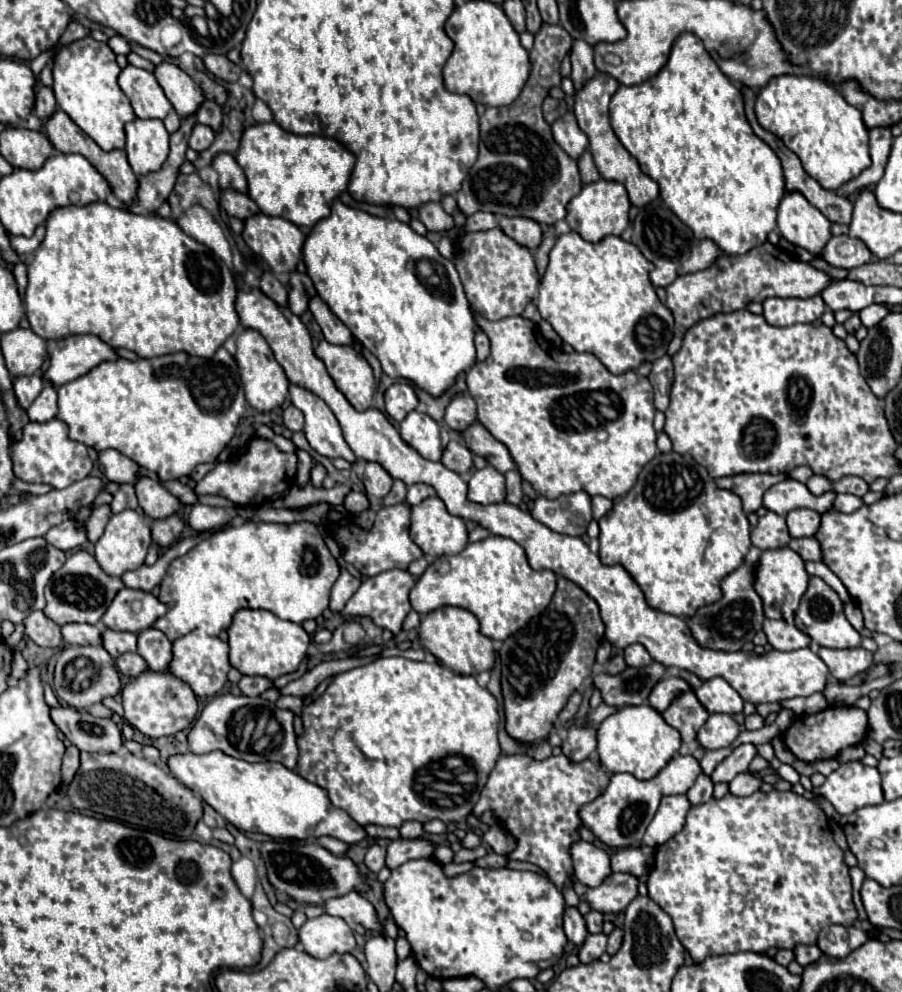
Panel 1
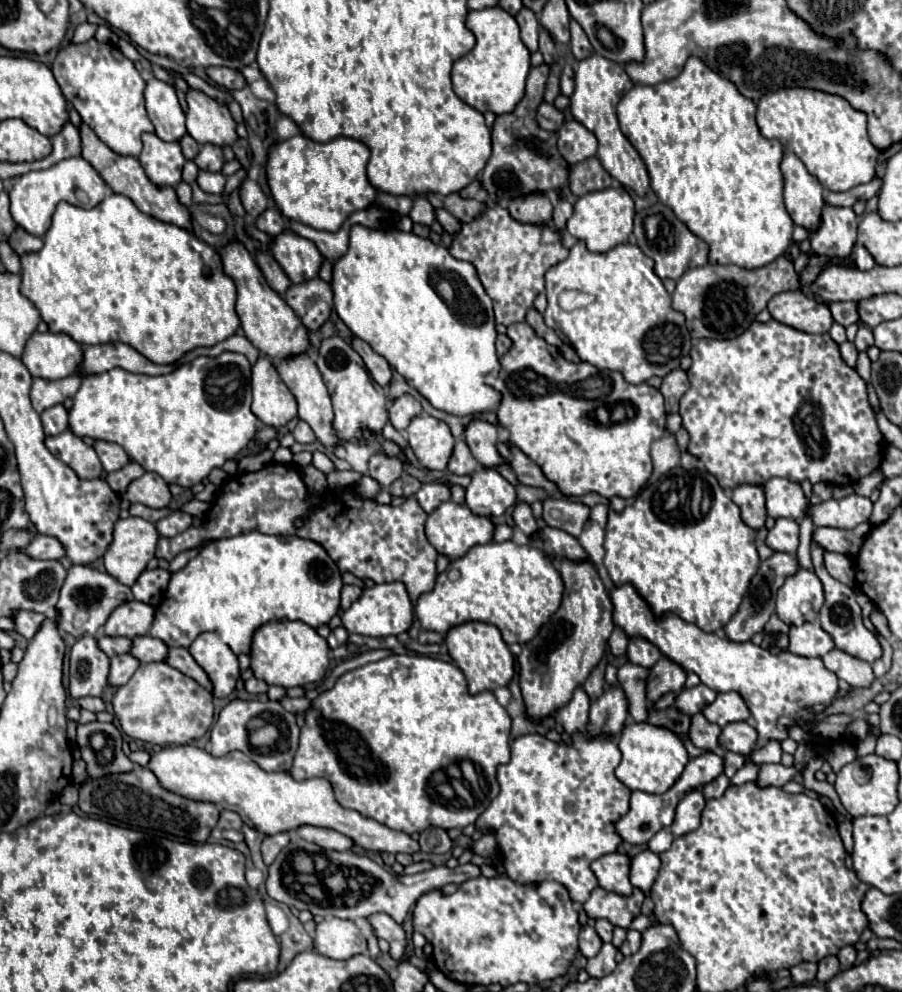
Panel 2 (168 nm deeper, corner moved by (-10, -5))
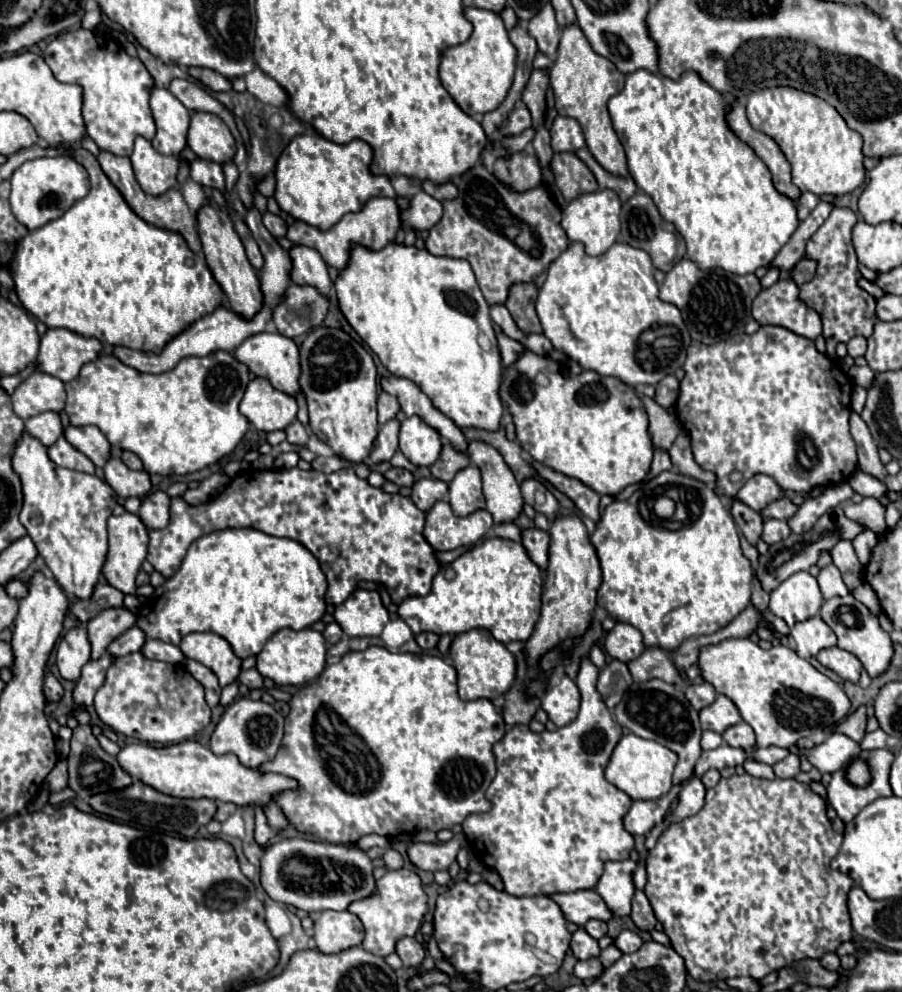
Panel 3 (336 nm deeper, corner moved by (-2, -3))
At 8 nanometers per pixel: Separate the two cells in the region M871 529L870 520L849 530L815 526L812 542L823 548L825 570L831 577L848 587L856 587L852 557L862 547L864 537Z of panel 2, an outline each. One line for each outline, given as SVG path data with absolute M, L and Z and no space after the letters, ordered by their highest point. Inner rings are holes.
M870 520L849 530L815 526L812 532L812 542L820 545L823 550L834 551L852 558L862 547L864 537L870 533L871 529Z
M824 550L823 559L825 570L831 577L848 587L856 587L855 565L852 563L852 558L834 551Z

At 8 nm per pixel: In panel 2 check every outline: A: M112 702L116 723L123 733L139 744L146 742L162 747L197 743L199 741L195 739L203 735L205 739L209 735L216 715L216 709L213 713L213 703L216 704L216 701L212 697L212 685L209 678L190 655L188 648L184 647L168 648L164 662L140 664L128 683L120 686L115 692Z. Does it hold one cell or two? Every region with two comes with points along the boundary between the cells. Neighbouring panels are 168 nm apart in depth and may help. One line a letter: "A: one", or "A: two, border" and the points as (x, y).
A: two, border (163, 662), (194, 678), (211, 692)

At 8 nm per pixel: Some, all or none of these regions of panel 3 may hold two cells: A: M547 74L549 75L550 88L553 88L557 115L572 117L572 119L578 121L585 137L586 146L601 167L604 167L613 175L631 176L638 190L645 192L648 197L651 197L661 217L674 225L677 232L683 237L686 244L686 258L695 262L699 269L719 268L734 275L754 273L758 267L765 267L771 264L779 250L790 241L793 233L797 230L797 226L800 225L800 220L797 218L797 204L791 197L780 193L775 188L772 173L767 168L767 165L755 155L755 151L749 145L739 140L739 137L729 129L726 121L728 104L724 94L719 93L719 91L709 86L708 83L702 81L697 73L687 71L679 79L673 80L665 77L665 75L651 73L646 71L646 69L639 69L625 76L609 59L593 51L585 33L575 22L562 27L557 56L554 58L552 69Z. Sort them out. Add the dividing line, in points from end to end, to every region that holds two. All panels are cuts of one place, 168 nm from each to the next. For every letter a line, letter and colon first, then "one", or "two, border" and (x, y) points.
A: two, border (626, 76), (621, 90), (607, 102), (607, 111), (613, 130), (624, 151), (628, 175)

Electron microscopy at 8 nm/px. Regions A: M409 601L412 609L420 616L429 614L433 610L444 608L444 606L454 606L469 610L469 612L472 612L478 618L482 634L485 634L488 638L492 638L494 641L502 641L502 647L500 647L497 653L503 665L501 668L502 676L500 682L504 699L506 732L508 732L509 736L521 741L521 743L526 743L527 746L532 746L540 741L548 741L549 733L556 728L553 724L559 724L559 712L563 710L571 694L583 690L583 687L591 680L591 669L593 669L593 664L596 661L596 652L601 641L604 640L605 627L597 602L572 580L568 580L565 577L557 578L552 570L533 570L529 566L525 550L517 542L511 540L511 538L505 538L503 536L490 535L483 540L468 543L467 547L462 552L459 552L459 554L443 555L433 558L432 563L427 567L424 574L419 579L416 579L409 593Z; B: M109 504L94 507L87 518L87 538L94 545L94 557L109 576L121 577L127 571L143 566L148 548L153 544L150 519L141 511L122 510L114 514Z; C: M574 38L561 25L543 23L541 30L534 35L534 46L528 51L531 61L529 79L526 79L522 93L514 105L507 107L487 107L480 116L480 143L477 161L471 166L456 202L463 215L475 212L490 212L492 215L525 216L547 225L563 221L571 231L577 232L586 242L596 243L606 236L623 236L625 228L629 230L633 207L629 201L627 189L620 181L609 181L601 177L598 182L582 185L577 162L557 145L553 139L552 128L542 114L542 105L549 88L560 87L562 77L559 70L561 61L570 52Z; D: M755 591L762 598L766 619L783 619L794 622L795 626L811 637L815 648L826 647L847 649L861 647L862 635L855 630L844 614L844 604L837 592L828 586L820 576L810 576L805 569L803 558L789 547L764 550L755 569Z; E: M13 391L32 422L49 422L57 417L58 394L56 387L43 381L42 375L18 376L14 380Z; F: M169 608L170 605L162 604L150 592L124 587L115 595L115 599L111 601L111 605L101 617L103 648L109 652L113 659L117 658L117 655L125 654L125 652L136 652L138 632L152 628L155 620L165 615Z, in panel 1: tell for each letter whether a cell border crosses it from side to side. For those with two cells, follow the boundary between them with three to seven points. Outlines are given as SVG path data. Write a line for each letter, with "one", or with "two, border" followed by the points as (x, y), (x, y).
A: two, border (557, 578), (548, 604), (537, 615), (502, 641)
B: two, border (113, 513), (104, 529), (94, 545)
C: two, border (582, 185), (580, 190), (566, 204), (564, 218)
D: two, border (810, 576), (806, 590), (802, 594), (798, 608), (794, 613), (793, 621)
E: two, border (47, 384), (37, 397), (26, 409)
F: two, border (102, 628), (108, 627), (110, 629), (137, 633)

